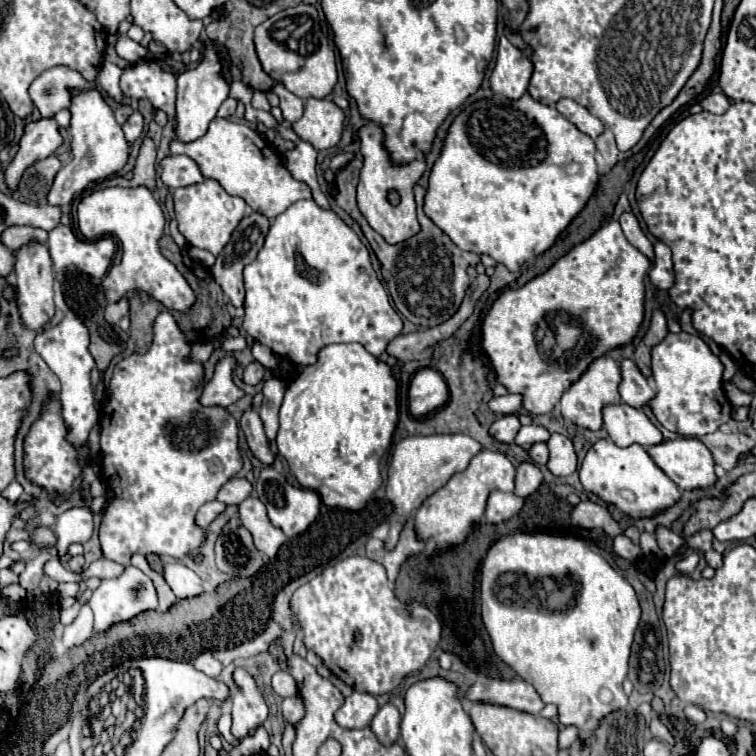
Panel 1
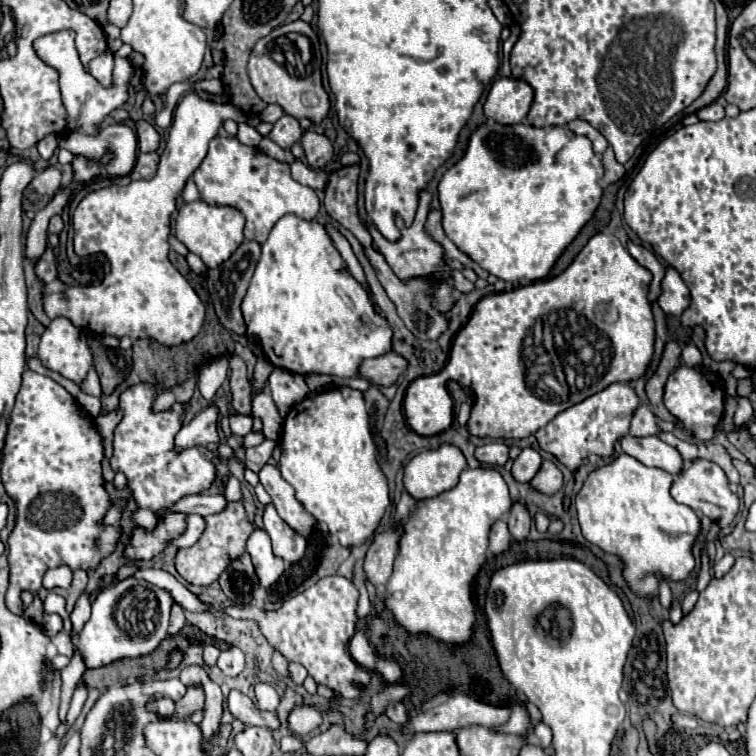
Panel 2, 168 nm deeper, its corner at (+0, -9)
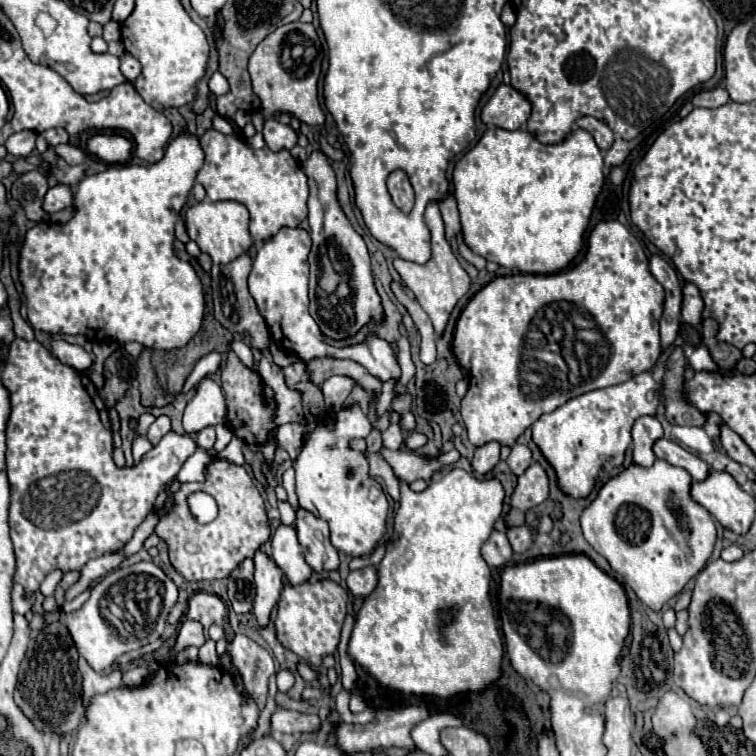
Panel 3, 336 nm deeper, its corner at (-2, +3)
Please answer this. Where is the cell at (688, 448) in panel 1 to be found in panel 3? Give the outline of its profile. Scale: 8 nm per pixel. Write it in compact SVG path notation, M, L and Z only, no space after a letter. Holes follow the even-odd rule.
M709 470L709 476L701 482L691 482L691 496L695 502L699 502L717 522L721 522L725 528L737 532L737 534L745 534L755 518L755 498L753 494L745 492L731 474L727 472L719 472L719 470Z

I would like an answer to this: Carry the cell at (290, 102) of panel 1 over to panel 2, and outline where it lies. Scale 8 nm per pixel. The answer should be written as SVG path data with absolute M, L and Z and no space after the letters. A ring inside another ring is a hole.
M285 114L281 120L277 120L277 122L273 124L273 128L271 128L271 132L269 132L269 138L271 138L275 144L279 144L281 148L289 150L295 142L299 142L301 134L303 134L303 130L301 130L299 122L297 122L293 116L287 116L287 114Z

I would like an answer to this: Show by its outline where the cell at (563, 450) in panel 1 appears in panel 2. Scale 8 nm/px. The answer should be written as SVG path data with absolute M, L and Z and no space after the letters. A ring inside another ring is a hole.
M545 460L539 468L539 472L533 476L533 480L529 482L529 486L541 494L547 494L547 496L553 496L561 486L563 486L563 476L559 472L559 468Z

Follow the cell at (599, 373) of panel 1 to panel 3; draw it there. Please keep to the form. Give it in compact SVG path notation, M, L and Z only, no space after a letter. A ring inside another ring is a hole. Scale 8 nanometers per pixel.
M649 372L633 376L623 384L585 392L553 412L543 414L533 428L533 442L541 448L543 456L553 464L559 486L573 498L585 498L599 476L603 462L619 466L625 450L631 444L631 426L643 414L655 414L659 406L659 390Z

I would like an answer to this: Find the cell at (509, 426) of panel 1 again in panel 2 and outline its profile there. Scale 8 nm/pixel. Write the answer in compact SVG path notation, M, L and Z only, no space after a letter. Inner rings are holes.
M489 442L475 448L475 458L487 466L505 466L509 460L509 448L503 442Z

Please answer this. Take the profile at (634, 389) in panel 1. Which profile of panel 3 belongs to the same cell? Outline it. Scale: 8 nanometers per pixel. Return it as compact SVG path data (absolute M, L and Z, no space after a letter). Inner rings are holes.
M641 416L641 418L635 420L631 432L633 432L633 462L635 462L635 464L641 464L641 466L653 464L653 462L655 462L655 454L653 454L651 446L653 446L653 442L655 442L657 438L663 436L663 426L661 426L661 422L659 422L655 416Z

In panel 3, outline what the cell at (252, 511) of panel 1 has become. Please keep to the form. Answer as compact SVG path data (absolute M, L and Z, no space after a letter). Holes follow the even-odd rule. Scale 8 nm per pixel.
M261 548L255 552L253 560L255 560L255 586L257 586L257 598L253 604L253 612L259 620L259 624L267 624L269 614L271 614L273 606L277 604L277 596L283 588L283 584L281 584L283 570Z

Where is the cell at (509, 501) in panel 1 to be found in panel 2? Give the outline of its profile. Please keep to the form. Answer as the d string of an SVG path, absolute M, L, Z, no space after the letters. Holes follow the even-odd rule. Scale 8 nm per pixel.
M497 520L491 528L491 534L489 534L489 554L501 556L503 552L509 550L509 546L511 546L511 534L507 530L507 522Z

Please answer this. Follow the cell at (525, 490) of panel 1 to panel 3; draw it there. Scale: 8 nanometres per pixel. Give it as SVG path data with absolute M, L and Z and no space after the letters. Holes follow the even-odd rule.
M511 526L507 530L507 536L509 536L509 542L511 542L511 548L515 552L525 552L529 546L531 546L531 534L529 534L529 526Z

